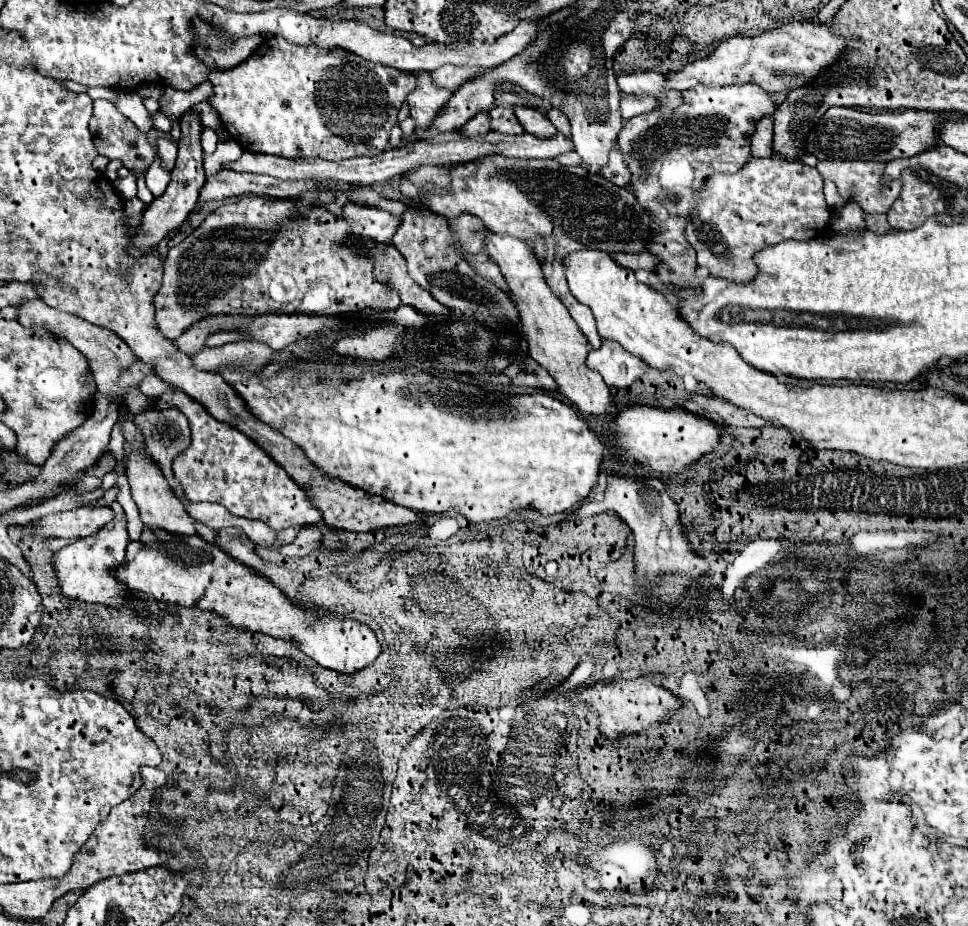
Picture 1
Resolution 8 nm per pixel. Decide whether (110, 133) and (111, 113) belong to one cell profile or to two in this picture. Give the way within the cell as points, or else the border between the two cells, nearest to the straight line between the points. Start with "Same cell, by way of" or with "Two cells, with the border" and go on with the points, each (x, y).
Same cell, by way of (105, 115)

